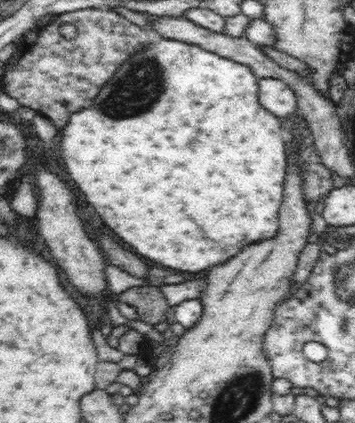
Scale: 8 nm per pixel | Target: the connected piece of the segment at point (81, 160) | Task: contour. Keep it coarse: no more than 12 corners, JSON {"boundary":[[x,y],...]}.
{"boundary":[[156,38],[69,115],[63,166],[137,254],[275,236],[284,118]]}

